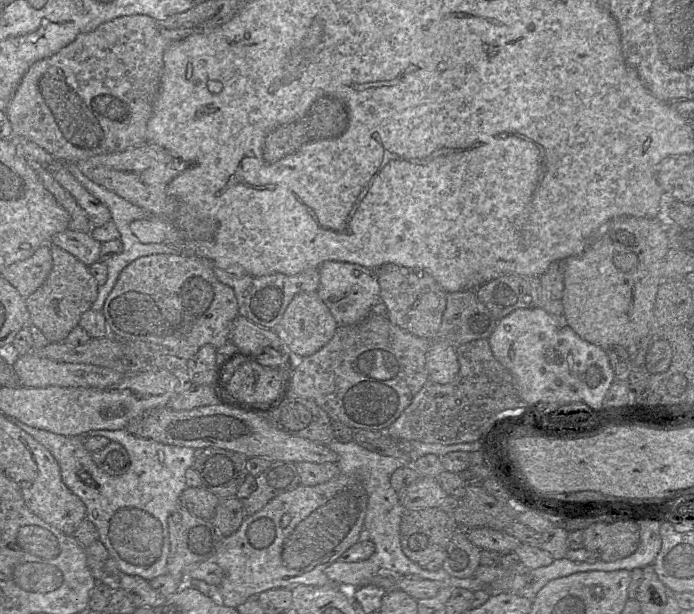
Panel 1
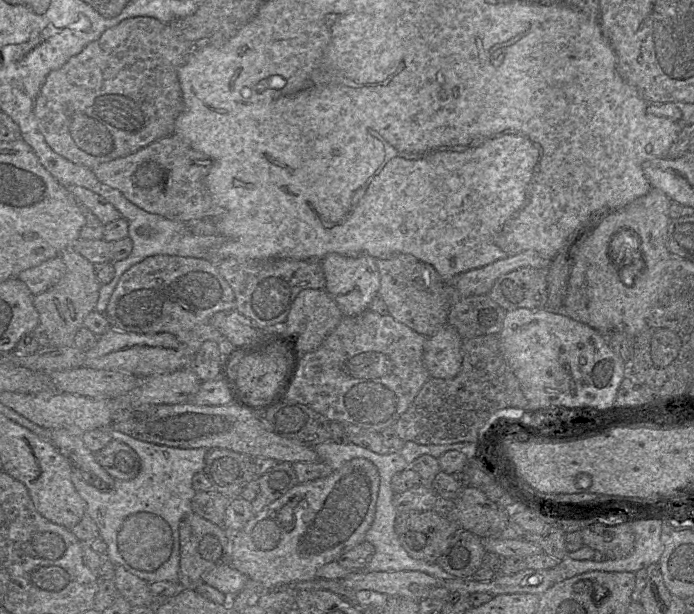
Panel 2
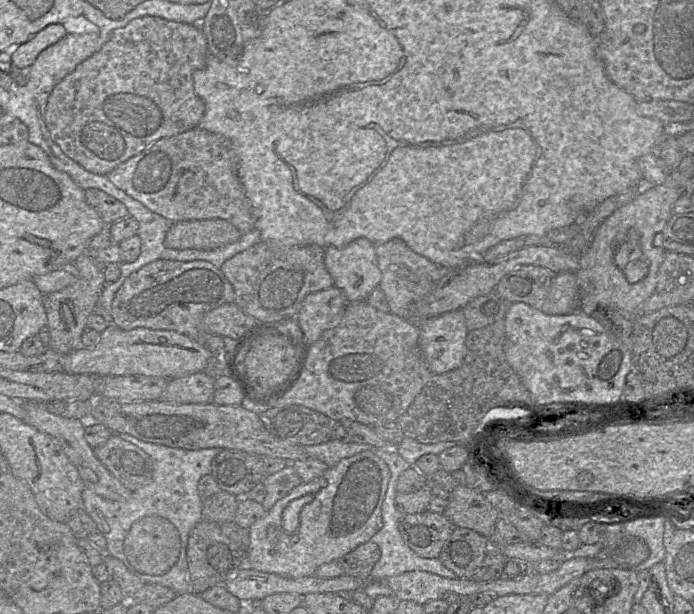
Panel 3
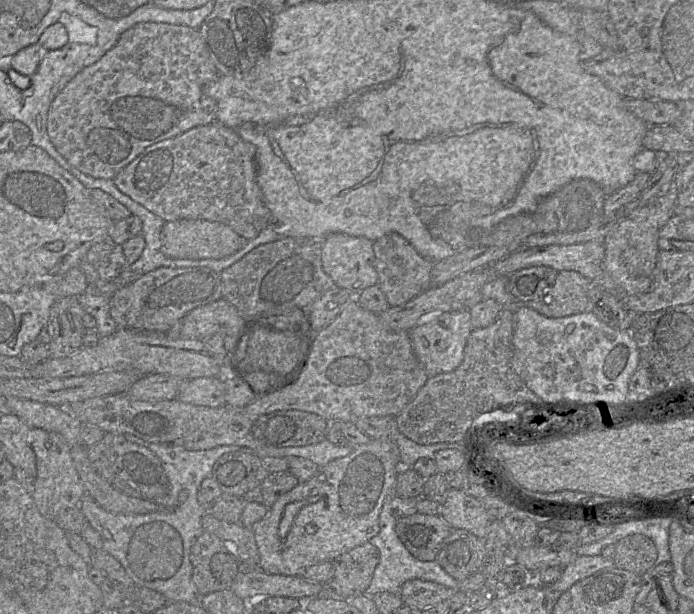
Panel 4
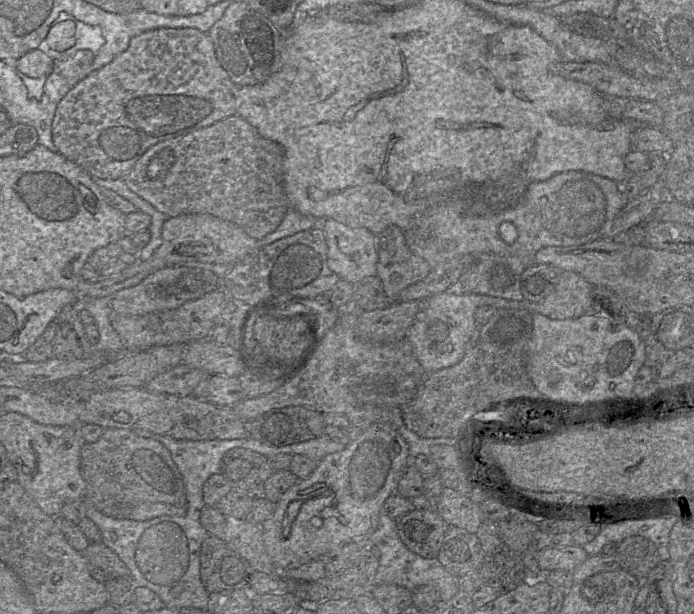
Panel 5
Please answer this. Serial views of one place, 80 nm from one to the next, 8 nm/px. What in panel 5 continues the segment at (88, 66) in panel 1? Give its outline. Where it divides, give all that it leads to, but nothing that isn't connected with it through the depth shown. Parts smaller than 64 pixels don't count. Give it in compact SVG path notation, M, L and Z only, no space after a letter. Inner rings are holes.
M157 28L145 31L134 36L128 48L116 56L110 63L91 72L79 81L57 105L52 122L52 139L58 152L66 159L82 167L92 177L101 179L122 179L145 153L145 151L158 142L170 140L192 131L210 126L220 120L237 114L238 86L230 79L227 72L219 63L213 42L207 33L196 28Z

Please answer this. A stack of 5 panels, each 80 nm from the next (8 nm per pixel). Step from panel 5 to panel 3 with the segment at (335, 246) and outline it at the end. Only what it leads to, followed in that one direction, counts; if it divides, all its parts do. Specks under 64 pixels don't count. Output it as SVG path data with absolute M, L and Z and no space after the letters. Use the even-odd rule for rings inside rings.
M358 238L342 248L324 250L324 265L334 286L343 291L349 303L366 301L382 279L375 245Z

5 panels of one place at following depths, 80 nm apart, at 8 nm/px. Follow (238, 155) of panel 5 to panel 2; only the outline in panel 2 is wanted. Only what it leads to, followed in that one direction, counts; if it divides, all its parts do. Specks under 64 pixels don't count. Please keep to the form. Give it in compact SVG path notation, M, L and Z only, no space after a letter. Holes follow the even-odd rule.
M172 134L128 156L102 163L93 173L101 183L119 190L139 208L169 220L188 222L214 218L214 204L205 183L211 165L208 155Z

